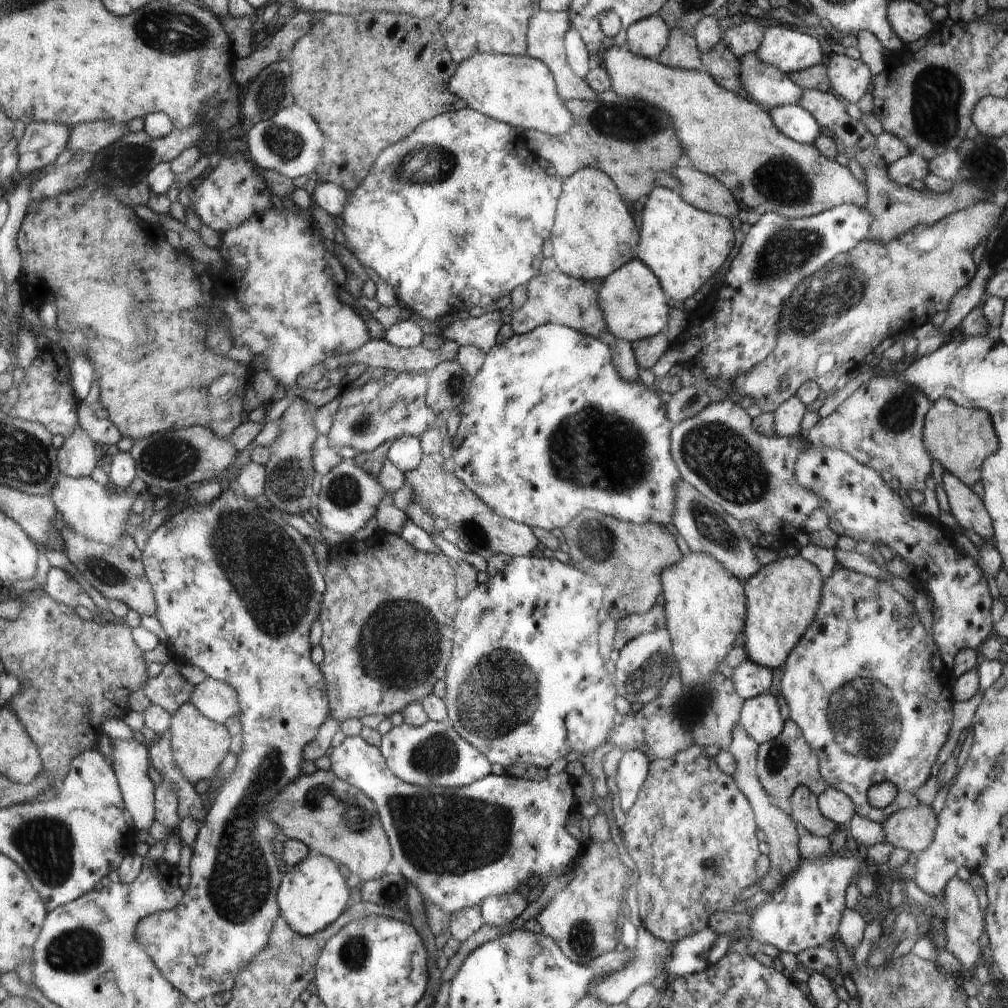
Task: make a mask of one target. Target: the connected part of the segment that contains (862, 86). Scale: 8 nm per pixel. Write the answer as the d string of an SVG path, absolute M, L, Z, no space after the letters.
M847 55L832 56L827 65L827 75L834 93L854 104L866 94L870 84L869 66L861 58Z

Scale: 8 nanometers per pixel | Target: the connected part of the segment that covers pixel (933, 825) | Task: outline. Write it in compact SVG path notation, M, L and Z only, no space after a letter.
M919 804L914 808L897 810L881 825L886 842L918 854L933 844L938 823L932 807Z

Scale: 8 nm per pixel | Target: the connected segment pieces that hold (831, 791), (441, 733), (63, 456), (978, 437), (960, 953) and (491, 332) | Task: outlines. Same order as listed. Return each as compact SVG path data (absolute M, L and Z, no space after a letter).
M832 787L817 795L817 802L820 804L821 813L837 823L839 828L848 827L851 818L856 814L852 799Z
M428 720L419 727L402 722L381 736L378 748L396 777L419 787L465 787L486 777L492 768L488 756L466 742L448 721Z
M80 427L59 450L61 472L73 477L91 477L100 462L99 447L88 430Z
M946 397L933 402L925 418L924 437L929 453L966 486L972 486L980 480L982 462L987 456L996 453L999 447L990 413L979 408L960 406Z
M957 876L949 880L945 888L944 925L947 940L946 950L950 951L963 966L963 970L972 969L983 958L983 949L978 943L980 934L985 930L983 912L980 910L978 899L972 887Z
M496 307L488 309L488 312L480 317L469 317L459 319L444 327L441 333L446 341L454 341L456 344L474 345L484 351L485 356L488 351L497 344L497 334L505 323L507 313Z

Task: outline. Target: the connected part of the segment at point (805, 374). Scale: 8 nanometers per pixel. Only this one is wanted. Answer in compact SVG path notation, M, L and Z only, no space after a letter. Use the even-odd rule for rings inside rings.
M982 201L981 203L972 205L970 208L956 211L954 214L943 218L941 221L936 221L932 226L922 224L915 226L914 229L909 230L908 233L904 233L899 239L890 241L889 243L880 243L878 240L874 241L870 240L870 238L866 238L850 252L841 253L839 256L834 257L828 265L824 265L820 270L817 270L816 273L806 277L804 282L801 282L801 284L797 286L796 292L794 292L794 298L790 298L790 302L786 302L786 310L782 310L782 326L778 326L777 330L776 349L765 358L762 364L756 365L754 370L748 372L748 375L738 375L735 378L734 385L739 389L740 394L745 394L746 396L750 396L750 398L754 398L755 404L762 409L763 413L773 413L780 405L796 395L797 390L800 389L805 382L816 381L822 390L822 394L830 392L830 390L836 386L836 382L838 382L840 376L844 376L844 374L848 375L854 370L865 366L864 357L870 354L870 352L874 353L874 348L876 348L882 340L886 340L886 338L890 338L890 336L896 336L896 334L912 333L919 326L931 321L936 312L948 310L957 292L968 285L975 277L974 272L976 272L976 264L974 264L974 260L972 260L972 248L976 248L976 244L980 244L980 242L983 242L983 244L986 242L986 238L988 238L990 232L992 232L994 224L1000 220L1002 212L1004 212L1004 210L999 208L994 202ZM834 335L844 335L845 338L839 343L831 343L829 341L830 337ZM827 352L834 354L836 364L832 370L822 376L816 372L816 364L818 364L818 358Z

